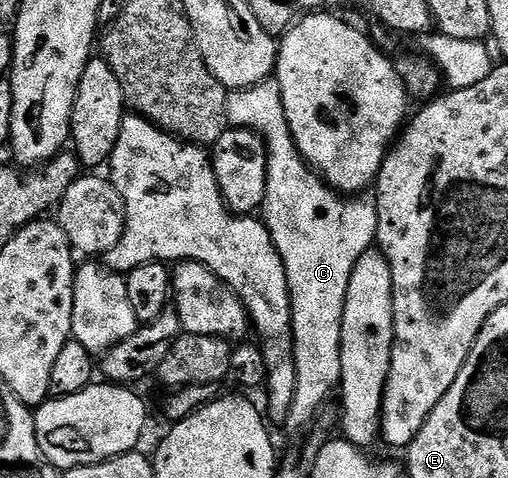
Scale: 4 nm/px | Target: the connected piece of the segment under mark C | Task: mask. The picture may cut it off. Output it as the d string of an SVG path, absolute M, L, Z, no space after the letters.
M275 79L264 81L260 85L251 85L248 89L238 89L228 94L228 102L226 103L226 111L228 112L229 126L238 129L253 129L264 141L264 145L268 148L268 170L266 171L266 199L262 206L262 220L264 226L270 231L270 235L274 239L274 243L278 247L278 255L282 255L282 263L286 267L286 279L290 287L290 299L292 300L292 346L294 347L294 363L296 364L296 386L294 387L294 403L290 407L290 415L288 416L287 428L300 429L303 425L308 425L316 417L316 412L324 405L324 400L328 396L337 392L340 384L340 376L342 375L342 351L340 344L342 343L342 315L346 307L346 287L350 287L350 275L354 275L354 265L358 263L358 259L362 259L362 255L368 249L373 248L376 232L378 231L378 215L376 214L375 200L368 199L363 201L360 195L345 195L343 192L337 192L307 161L298 151L296 140L292 138L292 132L288 126L286 119L286 111L282 103L282 95L280 94L280 84Z

